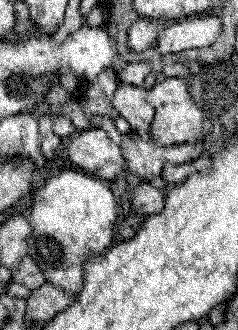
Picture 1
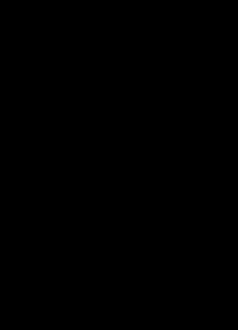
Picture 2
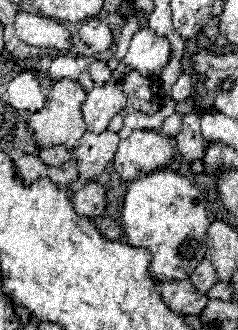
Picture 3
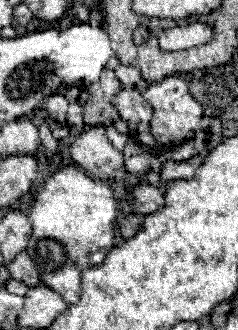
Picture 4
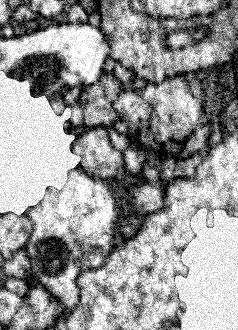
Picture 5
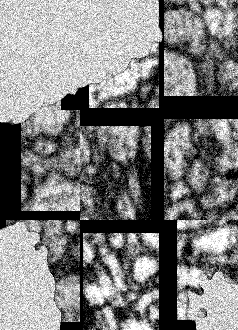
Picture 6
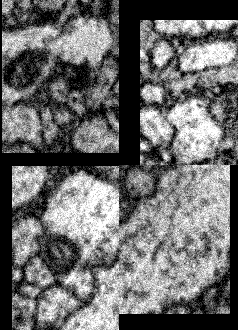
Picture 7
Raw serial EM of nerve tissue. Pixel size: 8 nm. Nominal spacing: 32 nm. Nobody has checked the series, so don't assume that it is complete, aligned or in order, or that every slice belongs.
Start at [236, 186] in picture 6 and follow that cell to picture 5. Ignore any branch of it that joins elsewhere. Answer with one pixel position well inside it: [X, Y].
[39, 312]

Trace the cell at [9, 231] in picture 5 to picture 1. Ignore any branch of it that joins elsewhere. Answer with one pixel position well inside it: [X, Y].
[13, 236]

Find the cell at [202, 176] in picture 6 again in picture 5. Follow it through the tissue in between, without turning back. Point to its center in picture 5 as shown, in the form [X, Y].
[19, 266]

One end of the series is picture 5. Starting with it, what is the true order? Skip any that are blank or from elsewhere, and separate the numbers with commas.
5, 4, 7, 1, 3, 6

